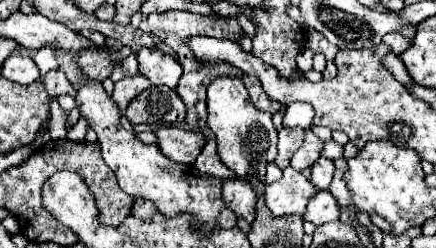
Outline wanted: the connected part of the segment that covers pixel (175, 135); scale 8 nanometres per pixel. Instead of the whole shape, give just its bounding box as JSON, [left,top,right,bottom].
[156,127,206,165]

